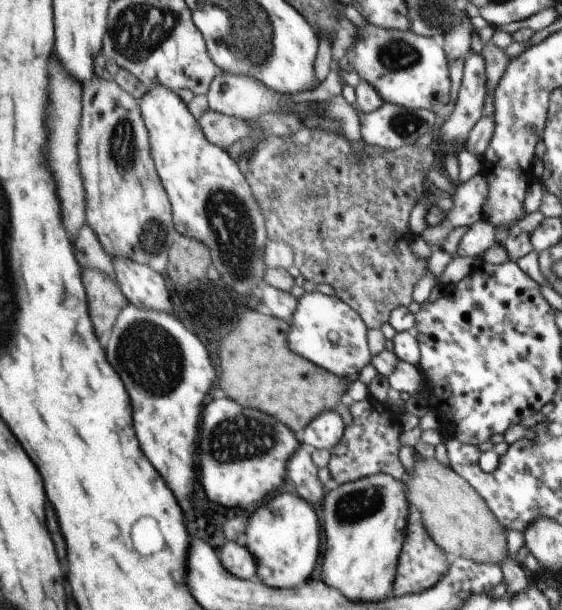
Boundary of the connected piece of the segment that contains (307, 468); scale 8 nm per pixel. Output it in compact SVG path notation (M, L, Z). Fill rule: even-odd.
M300 442L299 449L287 461L287 475L293 481L297 494L311 504L319 514L326 492L319 481L319 468L312 461L312 448Z

